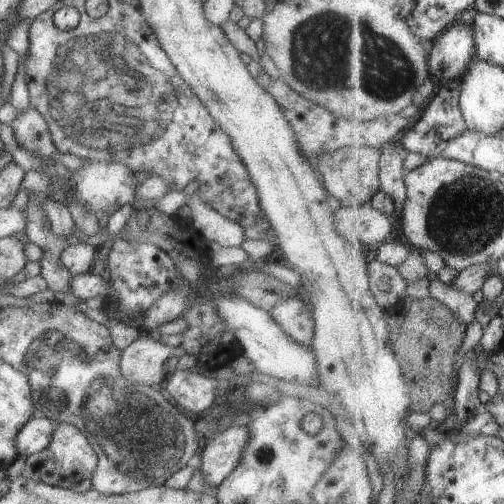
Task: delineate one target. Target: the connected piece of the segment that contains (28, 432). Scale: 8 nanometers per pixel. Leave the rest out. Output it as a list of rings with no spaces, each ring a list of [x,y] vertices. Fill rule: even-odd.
[[[32,417],[15,438],[18,456],[30,456],[43,450],[52,442],[56,423],[46,417]]]

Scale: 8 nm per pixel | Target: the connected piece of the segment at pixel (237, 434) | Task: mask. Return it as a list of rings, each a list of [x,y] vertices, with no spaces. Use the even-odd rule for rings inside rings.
[[[233,425],[213,432],[201,453],[200,471],[208,485],[217,487],[239,464],[248,439],[249,432],[245,426]]]

